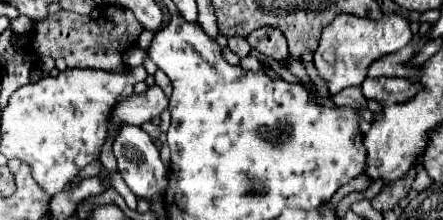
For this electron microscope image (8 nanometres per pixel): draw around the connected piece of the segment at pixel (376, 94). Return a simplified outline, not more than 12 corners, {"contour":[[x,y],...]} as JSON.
{"contour":[[367,78],[365,98],[381,104],[413,100],[423,86],[407,78]]}

